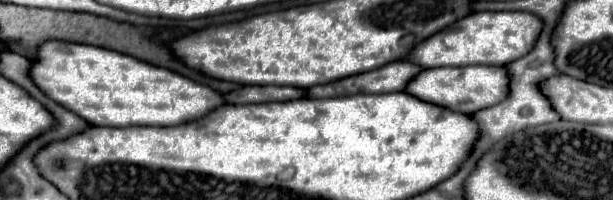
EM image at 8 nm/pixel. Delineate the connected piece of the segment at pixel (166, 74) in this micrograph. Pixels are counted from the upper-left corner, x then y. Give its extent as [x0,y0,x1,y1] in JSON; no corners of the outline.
[30,40,222,126]

